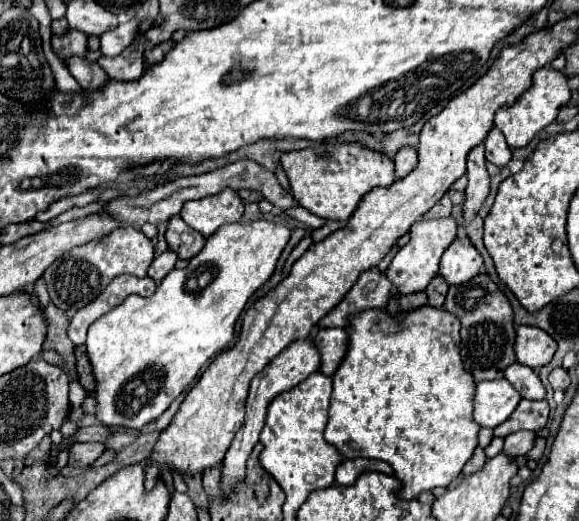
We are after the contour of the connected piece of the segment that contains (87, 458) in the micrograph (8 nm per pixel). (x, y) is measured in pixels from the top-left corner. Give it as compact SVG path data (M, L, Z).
M76 442L70 448L70 460L68 464L74 468L84 468L94 464L96 458L100 458L100 454L106 450L104 444L100 442Z

